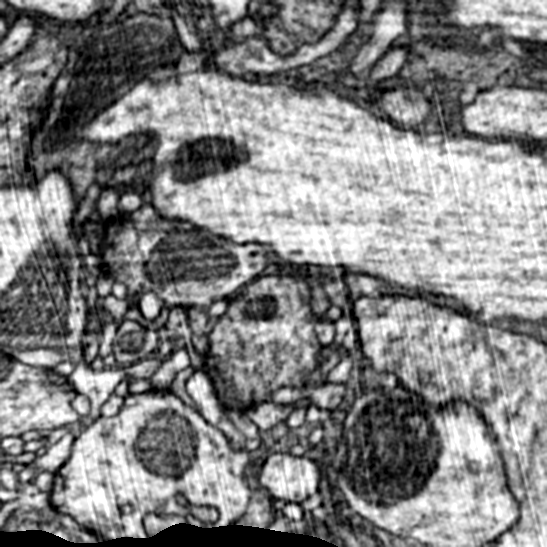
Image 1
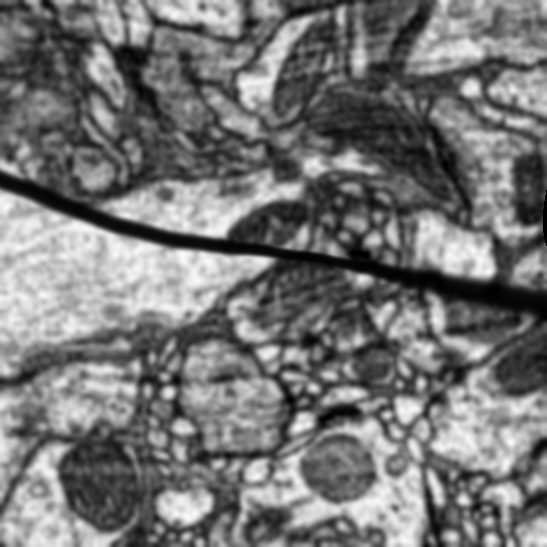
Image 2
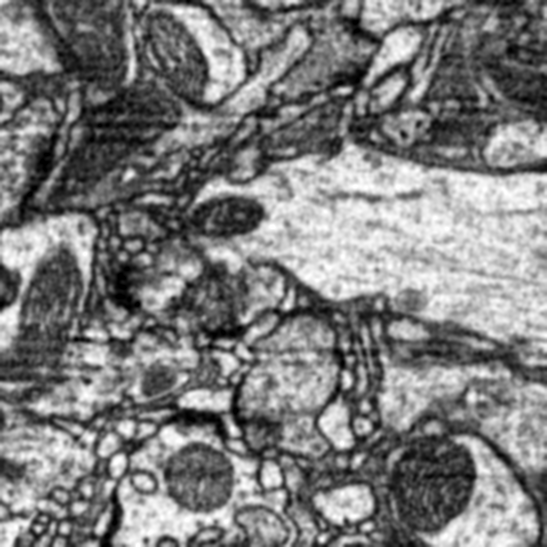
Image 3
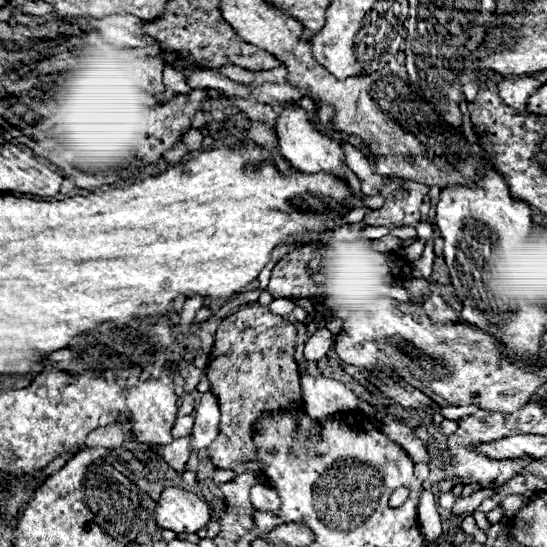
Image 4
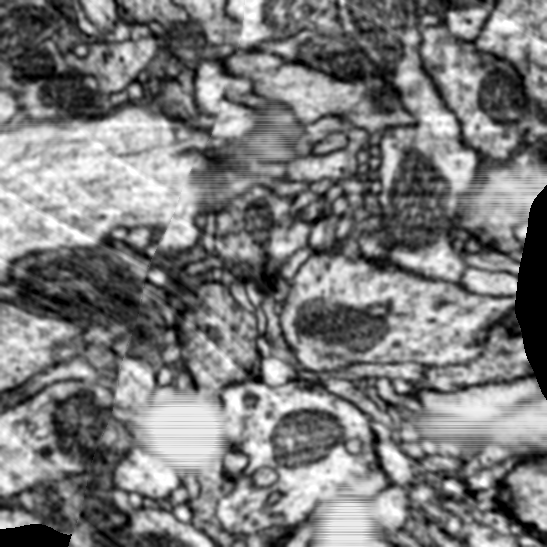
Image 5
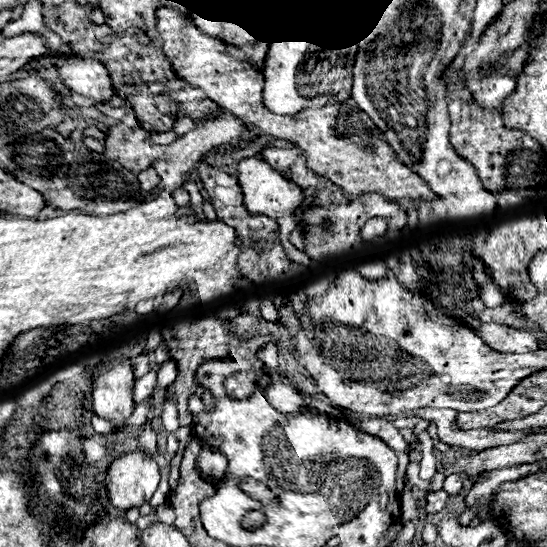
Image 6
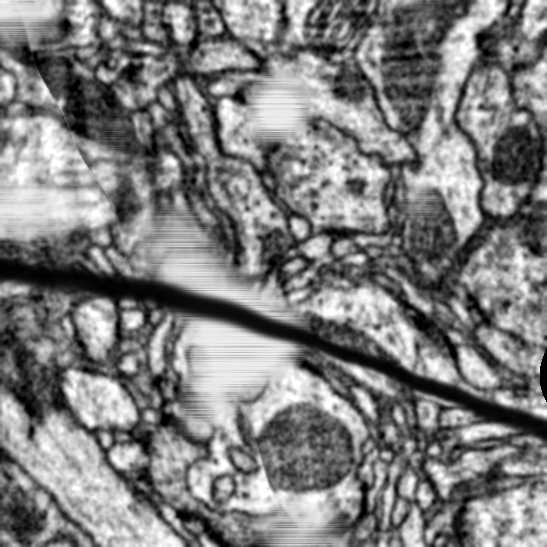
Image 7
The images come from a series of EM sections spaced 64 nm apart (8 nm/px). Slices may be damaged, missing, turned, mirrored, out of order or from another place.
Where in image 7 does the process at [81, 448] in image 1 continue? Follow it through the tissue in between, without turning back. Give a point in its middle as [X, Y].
[302, 443]

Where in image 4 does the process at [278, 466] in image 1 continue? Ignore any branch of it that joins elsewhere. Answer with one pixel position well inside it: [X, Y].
[175, 509]

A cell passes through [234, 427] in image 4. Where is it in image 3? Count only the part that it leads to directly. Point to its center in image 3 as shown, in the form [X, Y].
[297, 373]

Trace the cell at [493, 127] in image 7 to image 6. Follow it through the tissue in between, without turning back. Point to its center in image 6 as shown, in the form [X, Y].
[514, 167]

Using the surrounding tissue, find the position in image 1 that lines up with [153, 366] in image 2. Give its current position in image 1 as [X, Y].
[346, 302]

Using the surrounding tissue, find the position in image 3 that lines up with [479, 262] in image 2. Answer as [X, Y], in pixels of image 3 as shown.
[10, 254]

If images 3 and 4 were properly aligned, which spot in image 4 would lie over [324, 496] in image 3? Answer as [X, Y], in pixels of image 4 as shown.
[208, 505]

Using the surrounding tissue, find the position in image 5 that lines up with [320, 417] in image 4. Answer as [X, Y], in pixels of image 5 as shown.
[277, 388]

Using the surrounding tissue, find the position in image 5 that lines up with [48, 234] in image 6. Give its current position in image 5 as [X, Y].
[6, 148]

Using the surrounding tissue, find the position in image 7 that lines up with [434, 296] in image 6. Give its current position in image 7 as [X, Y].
[419, 311]

